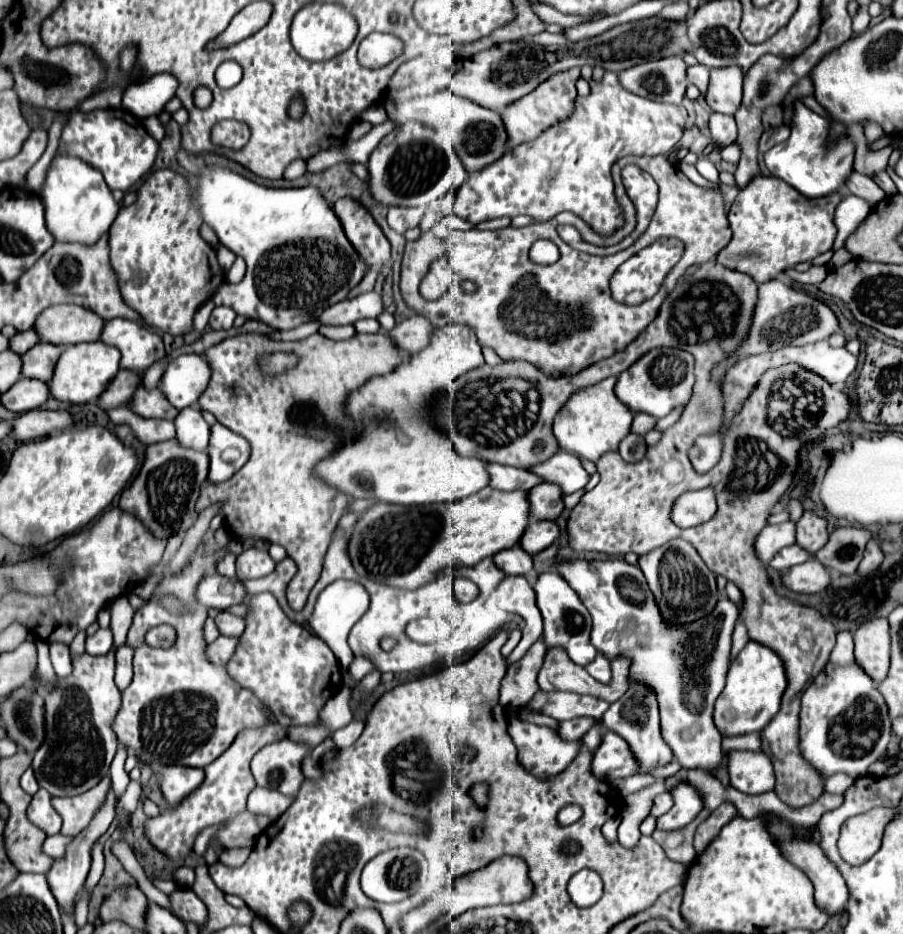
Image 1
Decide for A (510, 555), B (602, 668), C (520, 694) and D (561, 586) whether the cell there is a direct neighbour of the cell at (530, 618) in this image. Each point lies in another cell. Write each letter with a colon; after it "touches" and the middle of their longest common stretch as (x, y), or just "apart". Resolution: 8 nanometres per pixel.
A: touches (516, 575)
B: apart
C: touches (525, 653)
D: touches (538, 609)

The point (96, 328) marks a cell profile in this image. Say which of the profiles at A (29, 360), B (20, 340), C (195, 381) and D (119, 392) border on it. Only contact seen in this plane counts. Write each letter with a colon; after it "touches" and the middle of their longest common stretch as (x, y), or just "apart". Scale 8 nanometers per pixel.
A: touches (52, 343)
B: touches (37, 334)
C: apart
D: apart

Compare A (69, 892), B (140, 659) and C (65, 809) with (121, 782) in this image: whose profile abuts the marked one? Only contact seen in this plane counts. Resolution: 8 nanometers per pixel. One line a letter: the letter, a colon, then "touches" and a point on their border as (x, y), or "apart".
A: touches (115, 792)
B: touches (125, 746)
C: touches (110, 779)

